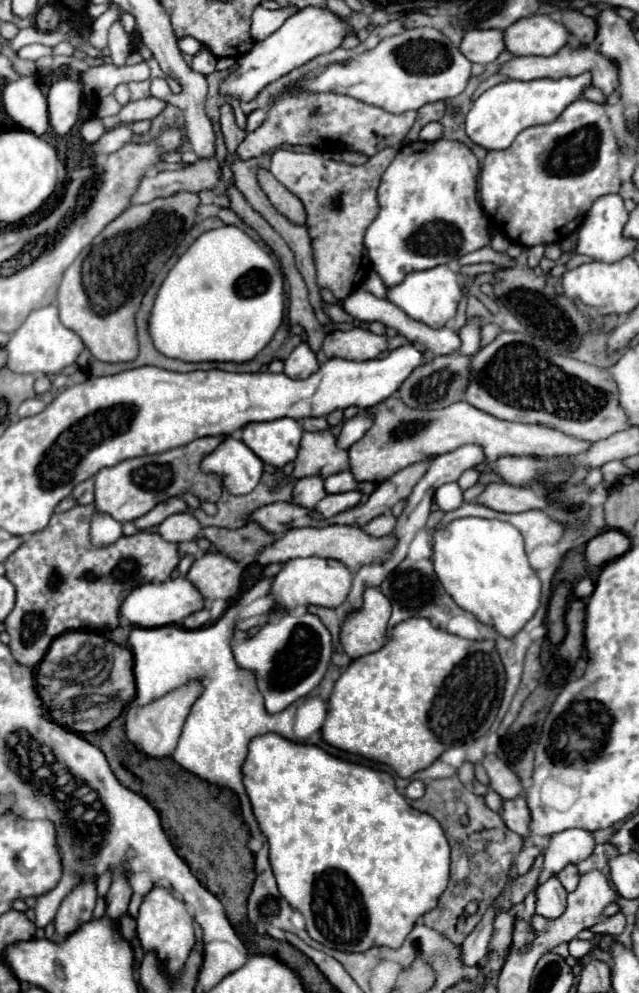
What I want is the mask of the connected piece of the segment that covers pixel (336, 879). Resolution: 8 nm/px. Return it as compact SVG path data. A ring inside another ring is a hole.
M266 732L262 736L256 736L248 744L248 756L242 764L242 782L246 788L246 794L252 804L252 812L256 816L256 822L260 826L260 832L266 836L268 846L270 846L270 866L278 882L278 890L288 900L288 904L296 910L300 910L306 918L306 930L308 934L318 940L320 944L342 950L342 952L364 952L372 946L388 946L388 948L400 948L406 936L410 934L414 922L418 916L424 912L432 910L440 898L440 894L446 890L448 884L448 874L450 874L450 846L444 838L442 826L438 820L434 820L430 814L414 810L402 794L396 792L394 778L382 770L358 764L358 762L344 762L326 750L312 746L312 744L302 744L302 742L292 742L276 732Z

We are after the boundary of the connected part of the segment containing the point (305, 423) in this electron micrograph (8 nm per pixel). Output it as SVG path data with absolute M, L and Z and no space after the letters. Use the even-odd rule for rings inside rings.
M304 418L304 420L300 420L300 424L304 430L326 430L326 428L330 428L326 418Z

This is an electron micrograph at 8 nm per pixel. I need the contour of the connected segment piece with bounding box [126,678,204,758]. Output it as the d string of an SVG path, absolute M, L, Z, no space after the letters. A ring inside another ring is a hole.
M198 678L188 680L184 686L164 694L162 698L156 698L154 702L146 704L146 706L138 706L132 704L126 712L126 738L146 756L150 758L164 758L164 756L172 756L172 752L176 750L182 726L190 714L192 704L200 698L204 686Z

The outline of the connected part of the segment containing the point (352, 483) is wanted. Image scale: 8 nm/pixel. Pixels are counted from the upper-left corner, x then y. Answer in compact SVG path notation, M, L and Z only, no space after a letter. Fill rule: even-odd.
M346 470L346 472L338 472L332 474L328 478L324 478L324 488L328 494L340 494L340 492L350 492L356 490L360 484L354 480L354 476Z

